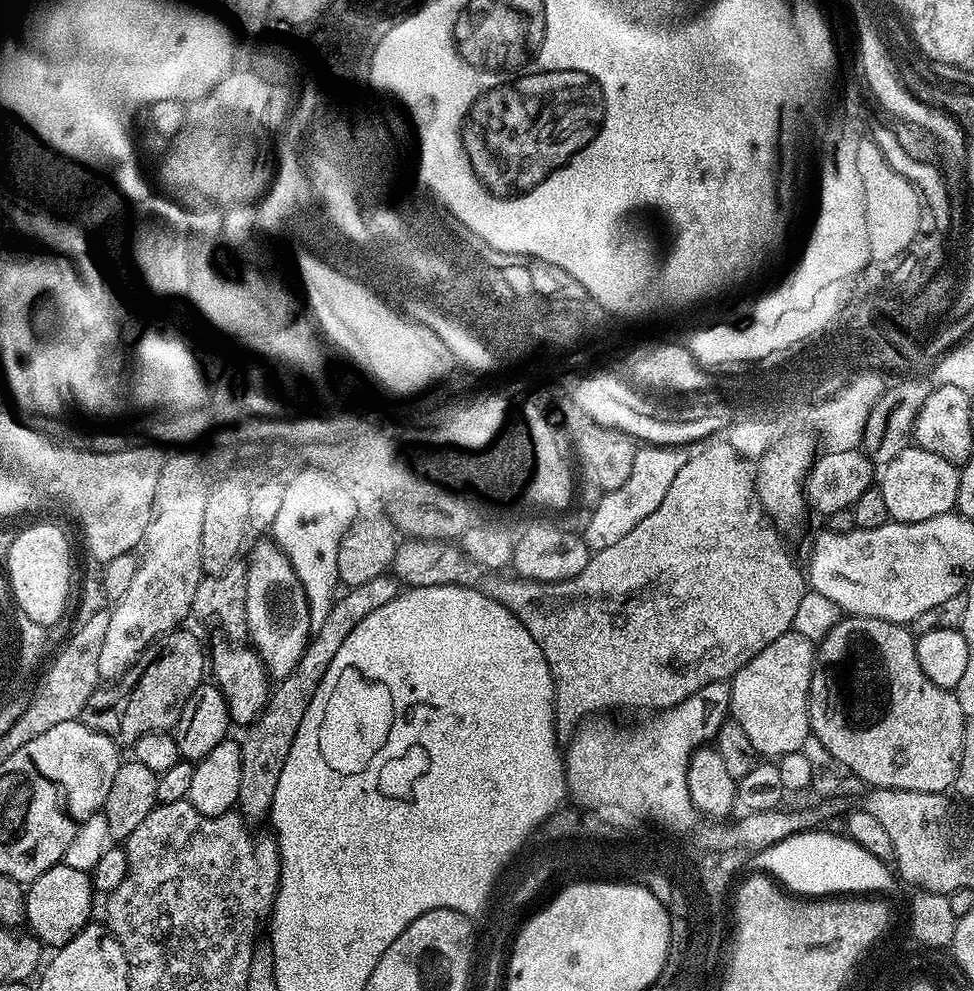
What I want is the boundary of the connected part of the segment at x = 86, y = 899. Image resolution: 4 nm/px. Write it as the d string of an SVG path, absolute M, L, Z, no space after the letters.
M69 862L55 864L46 874L32 881L26 888L26 924L31 935L49 949L61 948L70 942L93 919L92 916L92 877L87 871L75 868Z

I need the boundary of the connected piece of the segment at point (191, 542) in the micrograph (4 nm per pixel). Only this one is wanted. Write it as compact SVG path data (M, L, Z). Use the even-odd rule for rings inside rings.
M176 450L176 453L165 455L164 465L162 466L162 478L158 478L158 494L154 494L154 510L152 511L153 518L151 524L148 525L148 534L146 537L146 547L143 549L144 560L139 561L136 573L134 574L134 582L130 586L130 590L126 592L123 599L117 601L113 608L113 612L109 611L107 613L108 626L106 630L106 639L104 645L102 646L101 657L98 658L98 674L100 675L101 681L104 682L115 682L140 659L140 656L147 648L151 648L153 644L157 643L161 638L167 637L169 634L175 633L176 628L184 619L189 619L192 603L196 597L196 593L201 591L202 584L200 580L205 579L204 571L202 570L202 522L206 518L206 506L208 505L208 498L210 495L210 485L208 486L207 482L204 481L204 468L205 465L195 460L191 456L191 451L188 450Z

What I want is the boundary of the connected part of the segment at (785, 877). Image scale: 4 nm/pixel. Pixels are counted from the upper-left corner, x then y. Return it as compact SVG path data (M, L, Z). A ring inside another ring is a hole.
M813 830L800 832L759 849L748 866L751 871L769 874L790 892L820 898L839 894L890 894L900 886L895 871L885 862L847 836Z

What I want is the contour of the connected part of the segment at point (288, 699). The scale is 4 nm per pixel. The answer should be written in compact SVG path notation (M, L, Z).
M305 654L296 671L277 687L280 688L277 692L275 689L271 693L268 707L261 713L260 719L245 731L246 738L241 741L242 781L237 805L249 821L269 819L282 766L286 766L290 746L294 746L294 738L302 726L302 718L306 718L306 710L310 710L310 702L314 702L314 694L320 689L320 681L328 670L325 657L312 655Z

